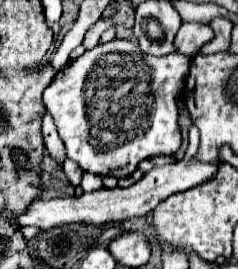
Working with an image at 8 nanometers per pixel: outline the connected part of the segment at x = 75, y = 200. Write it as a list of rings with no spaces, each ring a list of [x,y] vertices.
[[[176,163],[172,167],[154,167],[146,173],[138,183],[132,187],[116,187],[116,189],[100,189],[92,193],[82,193],[80,197],[64,197],[64,199],[50,199],[50,201],[34,201],[26,213],[18,215],[18,225],[36,225],[40,229],[52,229],[58,225],[72,225],[72,223],[88,223],[88,225],[104,225],[104,223],[120,223],[132,217],[144,217],[154,211],[154,207],[172,193],[192,189],[216,173],[216,163],[194,163],[182,165]]]

